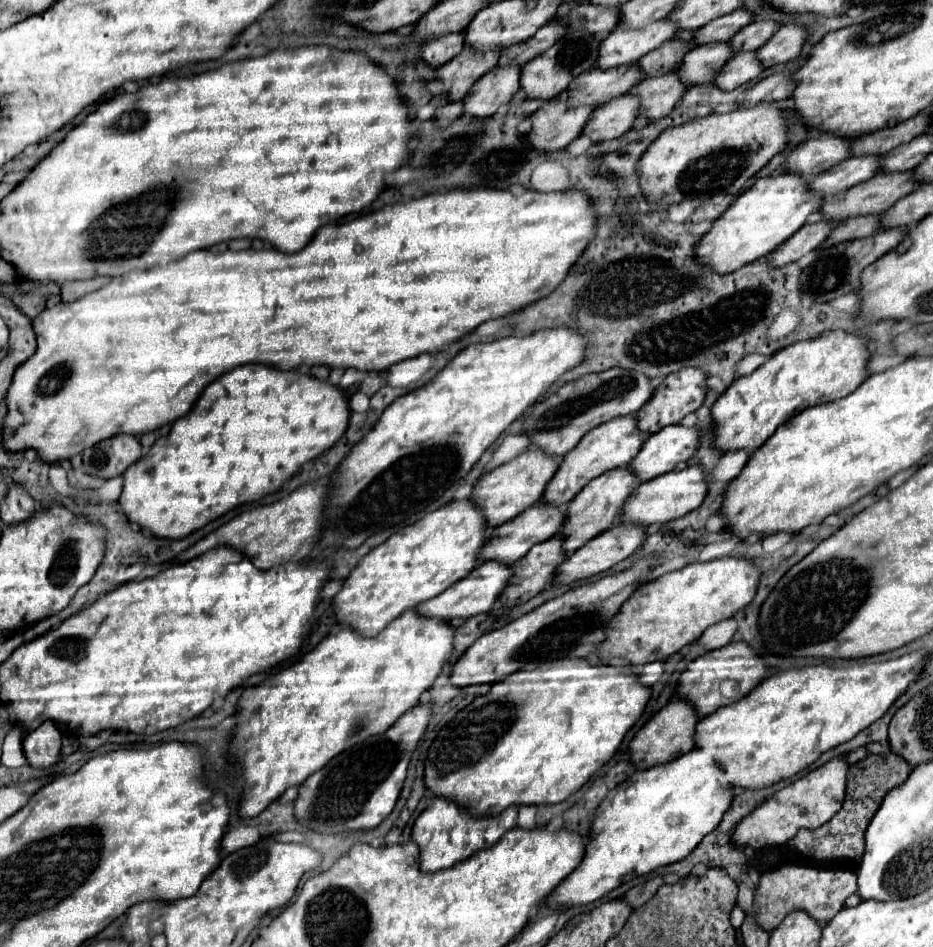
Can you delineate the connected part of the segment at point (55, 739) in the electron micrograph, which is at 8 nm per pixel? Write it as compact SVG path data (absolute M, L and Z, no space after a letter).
M46 720L42 726L28 732L22 740L28 764L34 768L48 768L56 764L60 746L62 746L60 732L52 720Z

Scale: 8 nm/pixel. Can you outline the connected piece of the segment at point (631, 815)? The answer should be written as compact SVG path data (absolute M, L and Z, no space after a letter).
M694 748L692 752L682 754L680 758L670 760L666 764L656 764L646 770L634 770L634 774L628 780L624 780L622 784L608 792L608 796L594 812L592 840L586 846L586 856L582 864L548 896L546 904L550 906L588 904L620 886L620 882L628 882L634 876L648 874L660 866L674 864L686 858L702 842L706 834L716 830L716 826L728 812L736 791L744 789L752 788L738 788L736 784L732 784L730 770L720 768L712 752L700 748Z

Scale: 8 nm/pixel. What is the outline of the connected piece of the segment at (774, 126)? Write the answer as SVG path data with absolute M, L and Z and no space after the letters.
M758 102L752 108L736 108L726 114L708 114L686 124L666 128L638 162L640 186L646 198L658 204L674 204L684 198L706 198L706 194L738 194L754 174L788 146L788 124L776 102Z

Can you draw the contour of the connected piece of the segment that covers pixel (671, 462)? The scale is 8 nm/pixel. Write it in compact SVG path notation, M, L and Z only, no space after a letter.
M666 426L646 440L638 456L630 462L630 468L642 482L672 472L678 464L686 464L696 454L700 438L702 432L696 426Z

